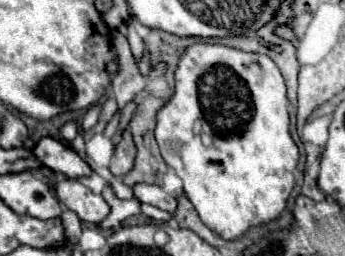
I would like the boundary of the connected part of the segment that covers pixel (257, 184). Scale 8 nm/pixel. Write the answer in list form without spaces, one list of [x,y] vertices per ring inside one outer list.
[[[194,43],[194,45],[186,47],[186,51],[182,53],[182,57],[178,61],[178,67],[174,71],[174,81],[176,81],[174,95],[164,103],[164,107],[156,115],[156,131],[154,131],[154,135],[156,135],[158,147],[160,147],[162,159],[182,179],[184,193],[190,199],[190,203],[194,205],[194,209],[198,211],[200,219],[212,231],[216,231],[224,239],[238,239],[250,225],[260,225],[260,223],[266,223],[270,219],[276,219],[282,213],[282,209],[286,205],[286,199],[288,199],[288,195],[290,195],[290,191],[294,187],[294,175],[292,175],[292,171],[298,165],[298,147],[292,141],[290,131],[288,131],[290,119],[288,119],[286,85],[284,85],[282,73],[276,67],[276,63],[270,57],[266,57],[266,55],[246,53],[246,51],[240,51],[236,47],[228,47],[228,45],[220,45],[220,43]]]

